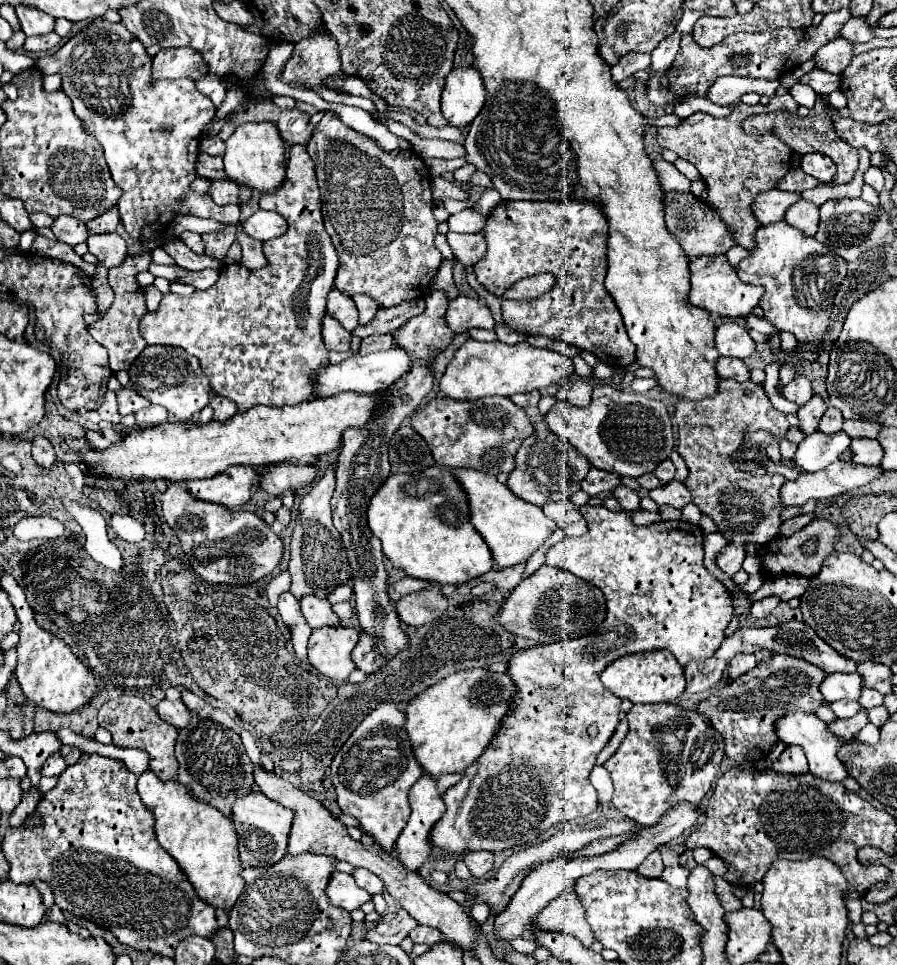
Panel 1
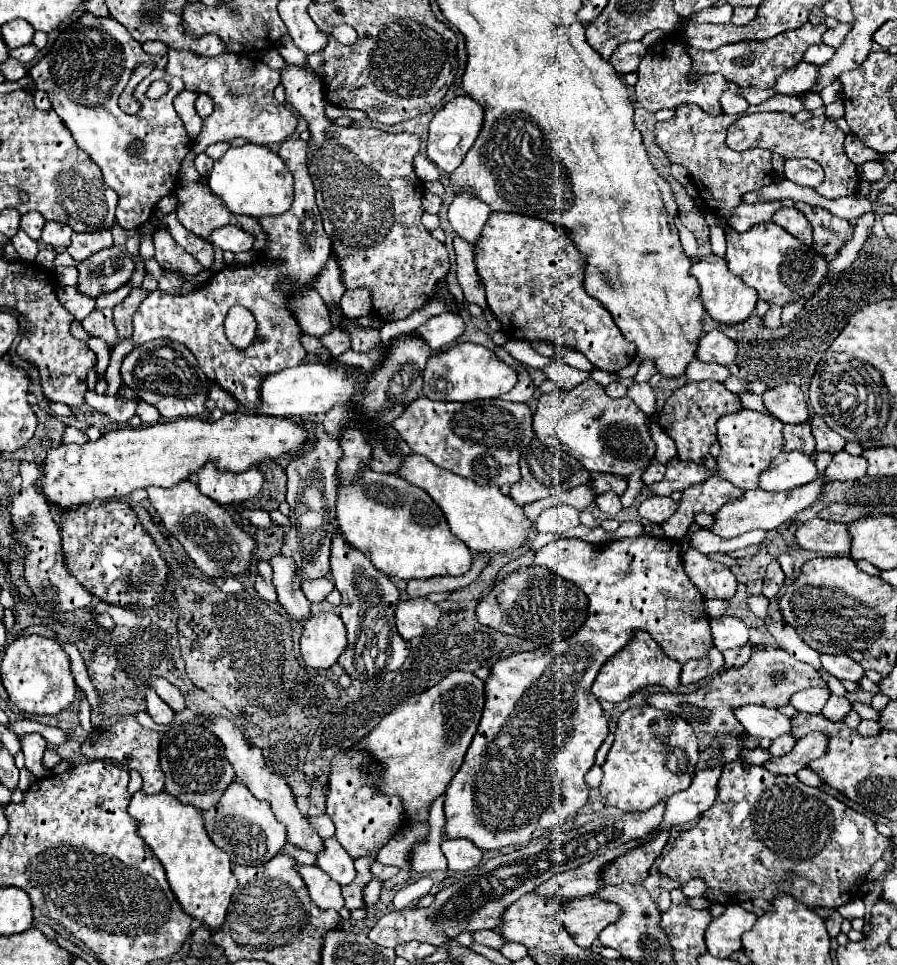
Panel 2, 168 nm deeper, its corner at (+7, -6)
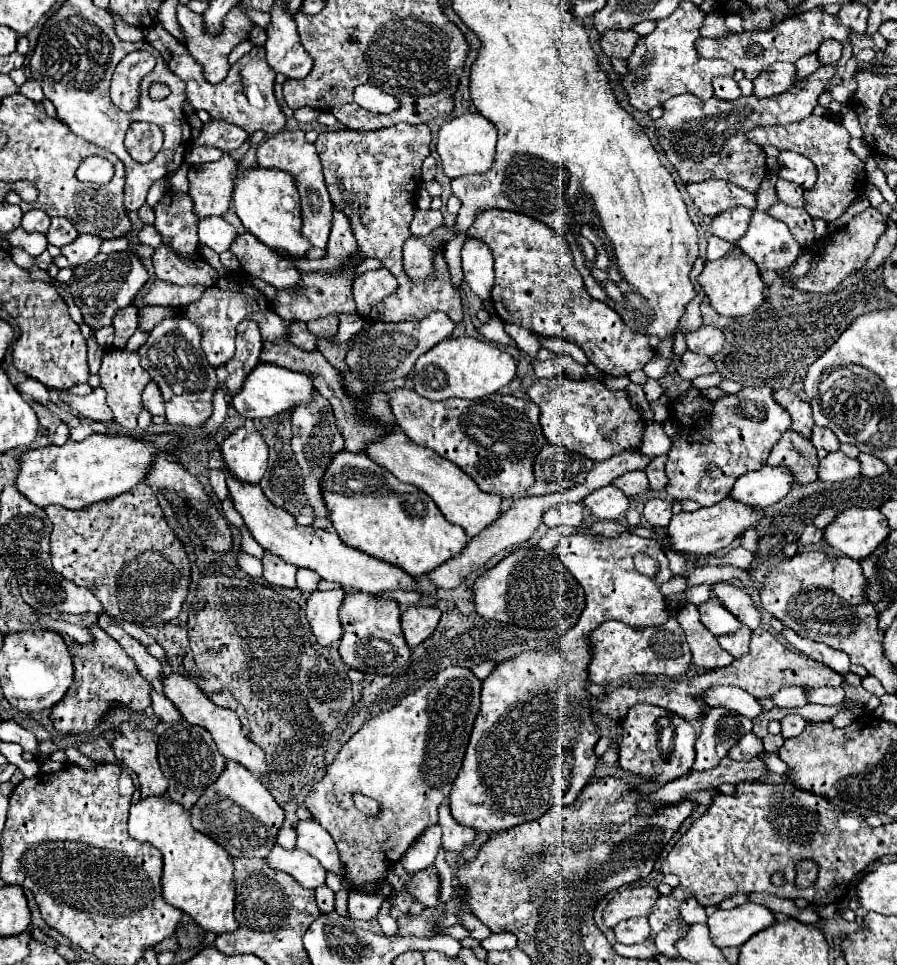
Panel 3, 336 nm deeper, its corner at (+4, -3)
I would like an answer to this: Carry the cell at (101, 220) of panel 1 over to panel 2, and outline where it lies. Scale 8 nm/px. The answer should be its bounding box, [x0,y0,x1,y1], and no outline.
[67,230,113,262]

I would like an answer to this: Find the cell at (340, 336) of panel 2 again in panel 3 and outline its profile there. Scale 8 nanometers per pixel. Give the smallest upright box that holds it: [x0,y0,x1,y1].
[308,315,338,345]

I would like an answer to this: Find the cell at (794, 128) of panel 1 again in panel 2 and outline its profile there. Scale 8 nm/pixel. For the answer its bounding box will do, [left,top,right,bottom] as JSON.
[727,112,859,200]

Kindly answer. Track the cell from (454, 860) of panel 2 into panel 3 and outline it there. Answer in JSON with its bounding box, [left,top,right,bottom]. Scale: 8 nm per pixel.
[438,805,476,853]

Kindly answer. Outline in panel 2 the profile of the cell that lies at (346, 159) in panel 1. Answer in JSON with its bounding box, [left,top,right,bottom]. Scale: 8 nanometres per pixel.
[281,64,457,320]

